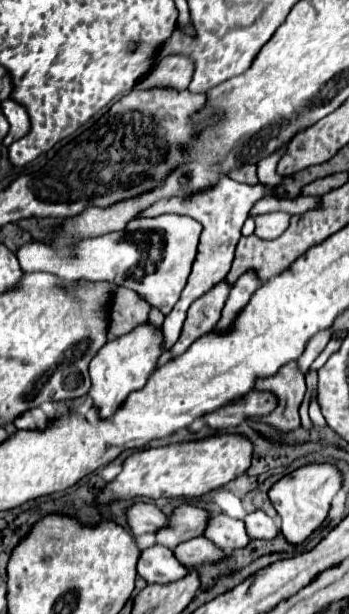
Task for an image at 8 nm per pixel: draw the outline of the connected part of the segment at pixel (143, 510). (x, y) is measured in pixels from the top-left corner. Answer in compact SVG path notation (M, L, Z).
M136 500L134 506L128 506L126 518L132 534L136 536L142 536L146 532L156 532L158 528L168 524L166 516L154 504L148 504L142 500Z

